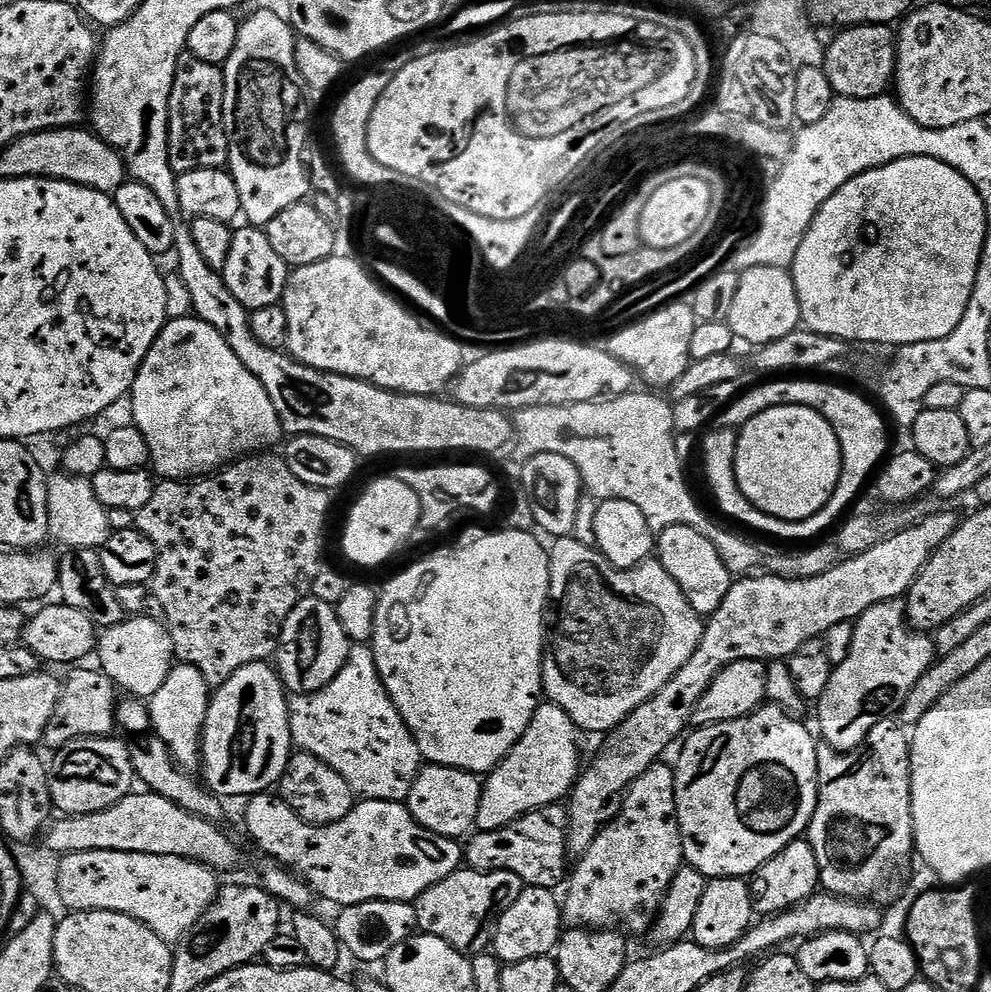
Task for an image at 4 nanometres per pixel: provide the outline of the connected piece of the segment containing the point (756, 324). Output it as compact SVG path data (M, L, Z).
M754 266L740 273L738 294L734 294L734 302L730 306L726 323L736 335L737 341L745 340L751 346L778 342L778 338L786 338L786 334L801 327L798 294L791 271L774 266Z

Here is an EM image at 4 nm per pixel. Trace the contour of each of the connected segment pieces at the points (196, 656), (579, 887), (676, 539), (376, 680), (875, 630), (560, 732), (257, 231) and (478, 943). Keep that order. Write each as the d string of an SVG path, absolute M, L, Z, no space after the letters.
M249 454L203 478L160 480L150 502L146 502L146 506L142 506L142 510L135 513L135 527L139 528L142 534L146 534L146 538L150 538L150 542L154 542L156 547L156 572L150 581L150 592L154 597L154 604L164 611L162 620L172 639L175 659L182 664L198 666L209 689L221 688L242 666L268 662L275 657L284 623L286 618L290 618L290 610L294 610L294 606L298 606L298 602L302 602L305 596L311 593L314 578L318 578L322 567L320 551L324 548L324 523L328 520L328 507L332 504L328 496L331 495L325 489L310 486L302 482L302 478L294 478L294 470L290 470L283 455Z
M664 763L651 764L628 787L616 817L608 821L598 838L594 838L590 850L586 850L586 854L575 861L574 871L566 880L568 893L562 896L562 920L565 925L593 930L612 930L619 926L629 933L647 933L652 928L674 876L686 864L676 813L676 769L671 763Z
M670 526L663 528L656 536L656 546L654 549L655 559L678 582L682 594L686 594L686 602L694 606L694 610L701 618L707 618L722 606L722 598L730 590L734 583L733 573L728 571L726 562L718 554L714 542L706 538L706 534L698 534L690 526Z
M368 644L353 647L348 664L322 690L296 694L290 700L290 726L292 742L299 751L308 752L326 762L352 787L357 797L366 800L407 801L410 786L414 786L416 773L422 767L420 747L402 722L374 662L374 654Z
M903 599L870 606L854 621L850 654L846 654L846 662L833 667L830 683L815 705L814 716L816 712L820 719L823 743L838 752L853 752L860 747L878 722L889 719L904 705L910 690L914 690L914 682L928 672L936 659L935 639L909 624Z
M551 702L541 703L534 718L530 718L530 726L526 726L526 734L518 738L508 757L487 773L480 789L475 831L498 830L507 824L515 824L519 816L525 816L536 808L561 803L571 793L582 771L580 748L576 745L576 736L578 737L576 723L570 718L570 714L566 714L566 710Z
M260 226L237 227L230 242L230 255L226 257L226 266L222 273L230 294L242 302L249 313L262 310L262 306L274 306L284 299L288 285L290 267L282 260L270 244L267 231Z
M467 866L457 868L454 874L442 878L414 902L416 927L423 935L442 938L454 950L465 954L480 954L492 943L496 921L526 887L518 874L509 872L475 872Z

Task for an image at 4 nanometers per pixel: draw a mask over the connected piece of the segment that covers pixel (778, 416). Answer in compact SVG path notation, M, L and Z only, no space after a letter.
M774 406L758 418L750 418L736 437L736 477L742 494L773 521L805 520L828 507L828 499L836 495L840 481L842 457L840 443L826 418L806 406Z

